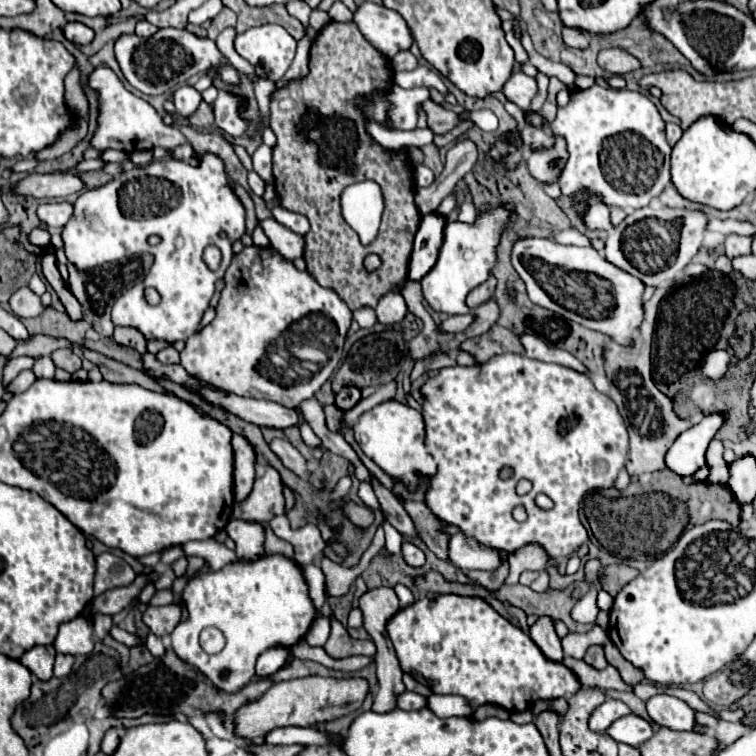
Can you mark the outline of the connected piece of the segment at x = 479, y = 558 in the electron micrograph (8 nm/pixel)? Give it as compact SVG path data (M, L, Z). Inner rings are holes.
M452 534L448 538L448 560L452 566L470 572L470 570L496 570L500 566L500 556L496 550L486 550L478 546L474 538L462 538L462 534Z

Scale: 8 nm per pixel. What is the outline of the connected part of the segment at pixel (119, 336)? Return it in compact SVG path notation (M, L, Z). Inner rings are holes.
M116 328L114 330L114 340L122 346L130 346L136 352L144 354L146 352L146 340L142 338L142 334L138 334L138 330L130 330L130 328Z

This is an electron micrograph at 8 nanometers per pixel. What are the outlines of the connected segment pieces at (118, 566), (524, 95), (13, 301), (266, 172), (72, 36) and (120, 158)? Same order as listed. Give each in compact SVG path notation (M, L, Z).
M110 552L96 556L94 596L100 596L102 592L116 588L116 586L128 586L134 578L136 578L136 572L122 558L118 558Z
M514 70L512 76L508 78L508 82L504 84L502 92L506 96L506 100L514 102L518 108L522 108L524 112L530 108L530 102L532 98L536 96L536 80L526 76L524 72L520 70Z
M22 288L10 296L10 310L18 318L36 318L42 314L42 302L30 288Z
M260 144L258 150L252 154L252 162L254 162L254 172L268 184L274 182L272 176L272 150L266 144Z
M70 22L70 26L64 28L64 36L74 44L90 44L94 40L94 30L80 22Z
M106 150L106 152L102 154L102 160L106 160L106 162L116 162L116 164L122 164L122 162L126 162L128 158L130 158L130 154L124 152L124 150Z

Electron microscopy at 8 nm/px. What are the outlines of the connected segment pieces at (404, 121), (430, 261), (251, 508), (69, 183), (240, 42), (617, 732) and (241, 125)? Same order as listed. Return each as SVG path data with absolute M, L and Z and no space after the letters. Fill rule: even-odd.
M392 86L386 94L390 108L386 120L380 124L388 130L414 130L418 124L418 108L428 98L428 88L412 88L404 90L400 86Z
M436 212L426 214L422 218L420 228L416 232L412 258L410 258L410 270L408 270L410 280L422 280L436 264L442 238L444 238L442 234L444 226L446 226L446 216L440 216Z
M268 466L266 474L254 482L248 498L234 504L232 516L246 522L270 522L274 516L286 512L282 488L280 474Z
M26 174L22 180L18 180L12 186L12 192L18 196L32 196L40 200L52 200L52 198L66 198L74 192L80 192L82 182L74 174Z
M278 24L248 28L236 36L234 46L242 58L260 66L270 80L280 80L296 54L296 40Z
M630 714L626 718L618 718L610 724L610 728L606 730L606 734L616 740L616 742L624 742L624 744L630 744L634 748L638 748L642 742L646 742L646 738L650 738L652 728L650 724L636 716L636 714Z
M222 90L216 98L216 102L212 104L214 108L214 124L226 132L228 136L242 136L248 128L248 122L240 116L238 108L240 108L242 100L226 90Z

